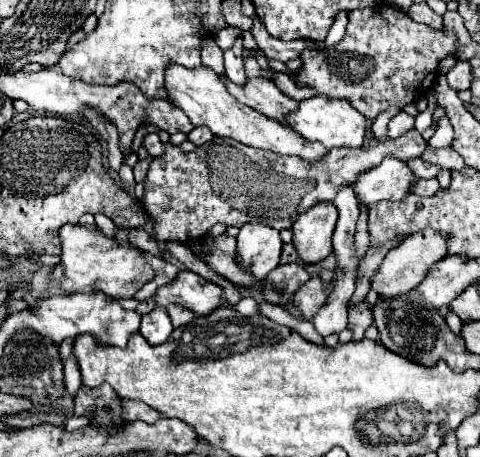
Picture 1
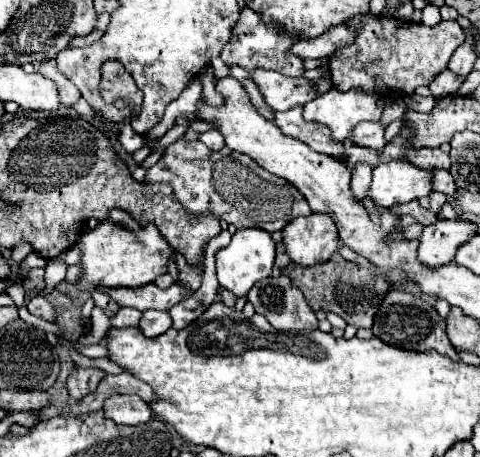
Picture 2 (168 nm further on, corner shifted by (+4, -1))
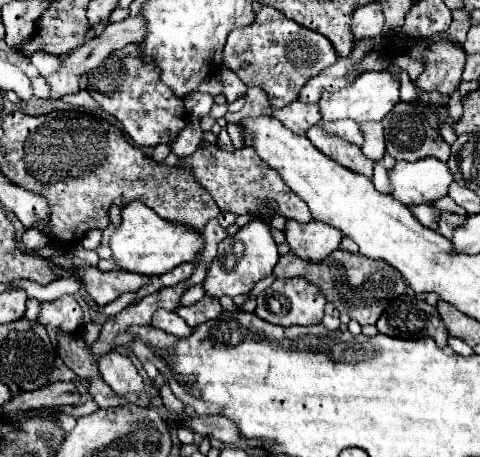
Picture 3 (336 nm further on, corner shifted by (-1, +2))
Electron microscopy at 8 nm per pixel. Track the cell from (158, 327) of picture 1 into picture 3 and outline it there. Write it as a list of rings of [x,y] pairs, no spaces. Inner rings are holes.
[[[158,309],[156,313],[154,313],[154,317],[152,317],[152,327],[156,327],[156,329],[160,329],[160,331],[166,331],[166,333],[172,333],[174,335],[174,321],[176,319],[180,319],[182,321],[182,317],[178,317],[174,311],[166,311],[166,309]]]

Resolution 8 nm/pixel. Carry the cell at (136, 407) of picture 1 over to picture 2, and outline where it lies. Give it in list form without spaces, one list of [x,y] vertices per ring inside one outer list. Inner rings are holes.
[[[109,396],[105,400],[105,416],[115,420],[115,424],[125,424],[125,426],[137,426],[147,422],[153,412],[151,408],[139,398],[139,396]]]

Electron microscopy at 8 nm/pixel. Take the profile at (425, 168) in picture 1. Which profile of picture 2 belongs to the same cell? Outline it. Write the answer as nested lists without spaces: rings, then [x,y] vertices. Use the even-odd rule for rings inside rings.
[[[435,170],[433,172],[433,190],[443,192],[447,196],[453,196],[457,192],[457,186],[455,186],[453,176],[447,170]]]

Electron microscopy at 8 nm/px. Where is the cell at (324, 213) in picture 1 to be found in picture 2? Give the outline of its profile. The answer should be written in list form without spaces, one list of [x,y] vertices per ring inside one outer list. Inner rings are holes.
[[[327,214],[297,218],[283,228],[283,244],[289,258],[299,266],[327,262],[341,246],[337,228]]]

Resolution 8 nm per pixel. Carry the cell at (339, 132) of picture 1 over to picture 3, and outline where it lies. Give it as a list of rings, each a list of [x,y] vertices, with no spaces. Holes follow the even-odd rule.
[[[368,71],[358,75],[352,85],[336,93],[322,93],[318,105],[324,121],[352,119],[356,123],[368,123],[368,121],[382,121],[398,101],[400,101],[398,79],[392,77],[388,71]]]

